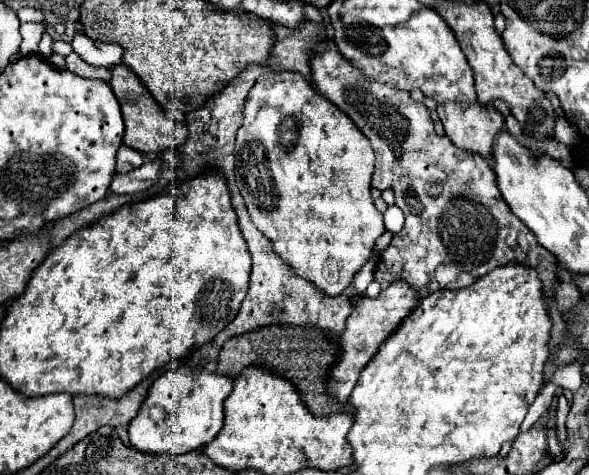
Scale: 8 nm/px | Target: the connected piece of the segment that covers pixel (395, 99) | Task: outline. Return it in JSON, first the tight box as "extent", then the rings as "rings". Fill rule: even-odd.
{"extent":[309,41,555,303],"rings":[[[325,41],[313,49],[313,57],[309,59],[311,79],[315,89],[319,89],[325,99],[337,105],[343,113],[351,117],[351,121],[361,129],[361,133],[369,139],[375,151],[375,173],[371,179],[371,187],[379,191],[393,189],[395,205],[405,213],[405,225],[399,233],[393,235],[391,245],[381,253],[381,261],[375,267],[375,281],[379,281],[381,289],[387,289],[393,281],[407,281],[421,297],[441,291],[441,289],[461,289],[477,281],[495,267],[505,263],[523,263],[533,267],[543,281],[543,291],[547,303],[553,299],[555,291],[555,257],[545,251],[535,235],[521,223],[503,201],[497,191],[497,183],[493,179],[493,171],[489,167],[489,159],[483,155],[473,155],[471,151],[463,151],[453,145],[449,137],[441,137],[433,129],[433,121],[423,103],[417,103],[409,97],[407,91],[397,87],[377,83],[365,77],[363,71],[353,67],[337,49],[333,41]],[[437,269],[449,269],[445,277],[439,275]]]}

